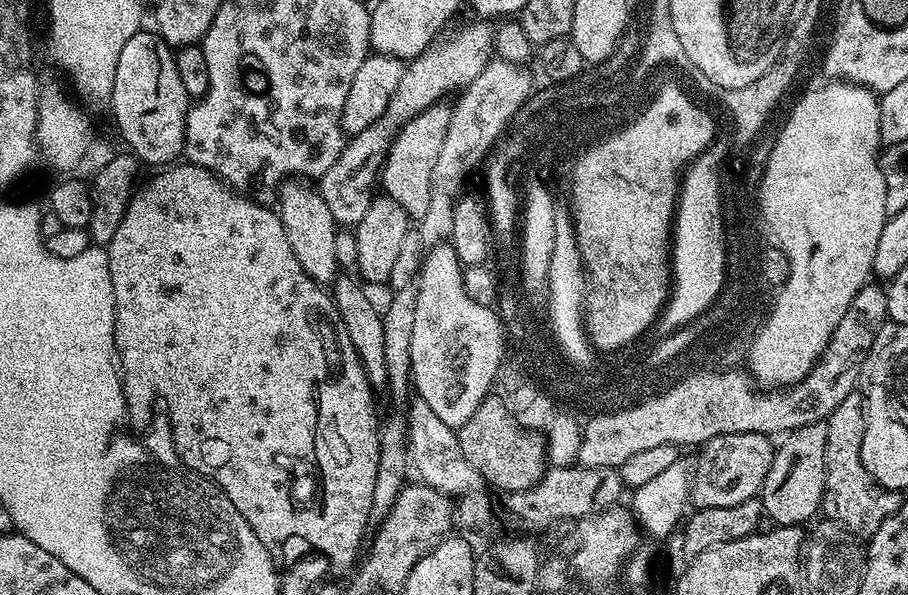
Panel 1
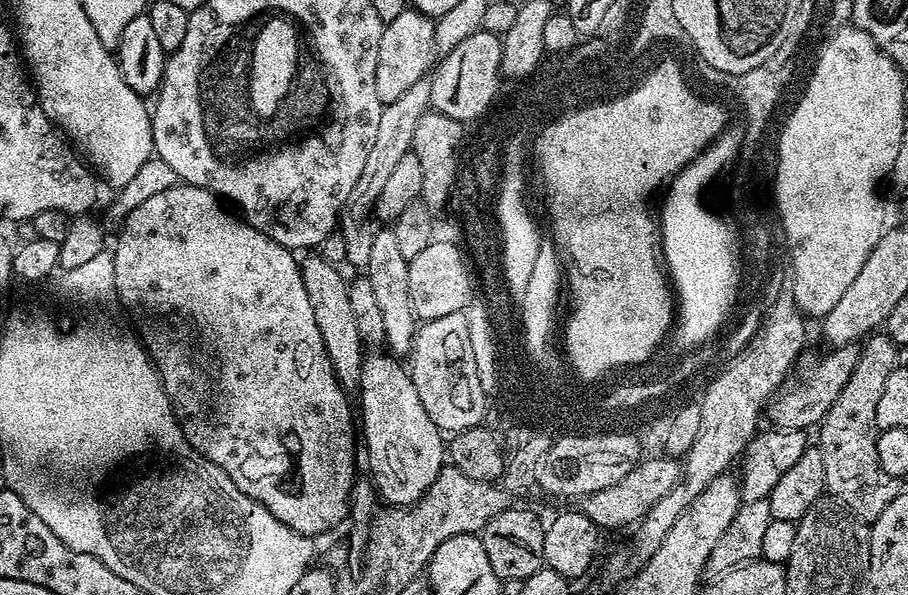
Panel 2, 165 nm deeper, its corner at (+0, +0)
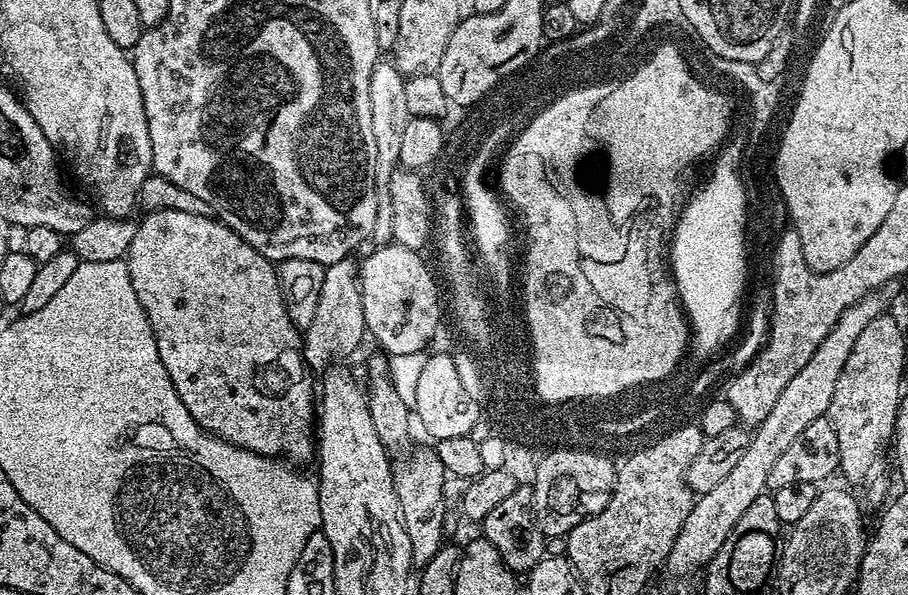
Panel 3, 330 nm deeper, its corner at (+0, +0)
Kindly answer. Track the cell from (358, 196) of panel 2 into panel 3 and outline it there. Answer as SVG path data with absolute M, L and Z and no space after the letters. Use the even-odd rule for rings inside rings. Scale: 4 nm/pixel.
M352 258L339 260L324 269L322 294L318 294L318 310L314 314L314 322L310 322L302 336L305 361L309 369L317 370L316 368L320 367L323 369L335 361L332 360L335 356L350 355L364 338L366 339L366 329L358 264Z

